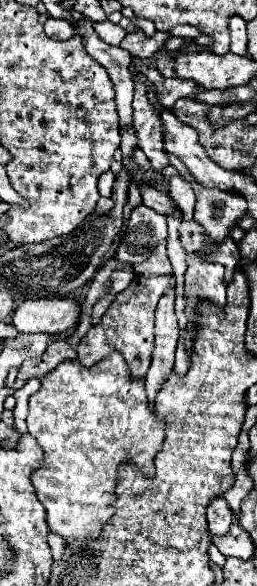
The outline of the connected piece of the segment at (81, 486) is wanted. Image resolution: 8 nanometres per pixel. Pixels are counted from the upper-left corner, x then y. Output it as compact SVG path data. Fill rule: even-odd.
M111 354L89 368L75 360L65 360L43 378L39 392L29 398L27 428L43 450L43 462L39 470L31 474L31 480L41 504L47 510L49 530L65 538L65 544L95 542L97 508L103 508L103 492L115 490L117 468L123 462L135 463L148 477L155 474L153 456L163 442L163 424L159 424L147 408L145 382L133 380L125 360L119 356L121 354ZM145 460L149 464L153 463L152 467L148 465L149 468L145 468Z

